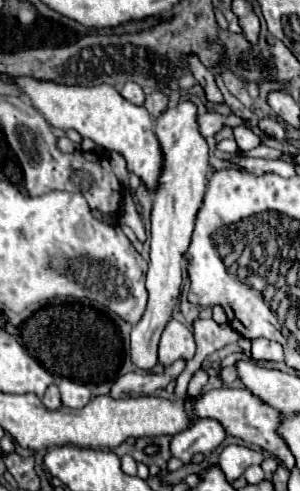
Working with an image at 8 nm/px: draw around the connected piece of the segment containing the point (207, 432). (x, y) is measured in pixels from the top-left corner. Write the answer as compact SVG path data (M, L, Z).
M203 418L193 428L187 428L173 436L171 454L181 462L189 462L195 454L215 450L225 440L225 436L227 432L219 420Z

